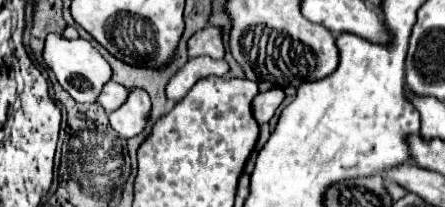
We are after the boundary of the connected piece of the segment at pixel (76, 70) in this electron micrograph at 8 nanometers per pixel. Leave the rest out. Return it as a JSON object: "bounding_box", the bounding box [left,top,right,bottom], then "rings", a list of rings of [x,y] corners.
{"bounding_box":[44,34,112,104],"rings":[[[50,34],[44,48],[44,60],[54,70],[60,86],[80,104],[94,104],[102,92],[102,86],[110,82],[112,68],[106,58],[88,42],[88,40],[66,40],[56,34]]]}

